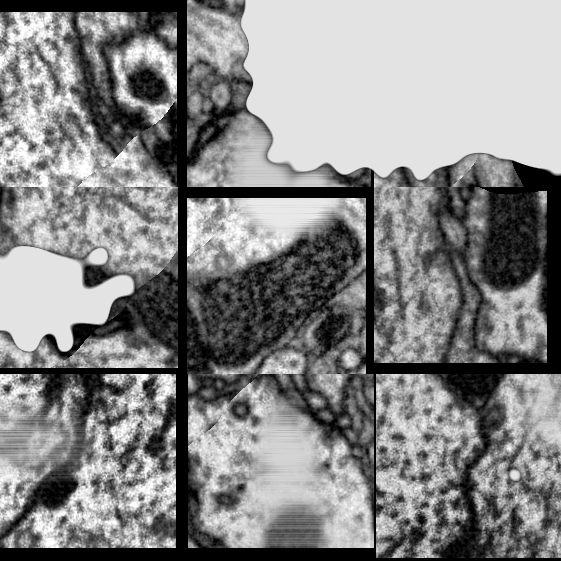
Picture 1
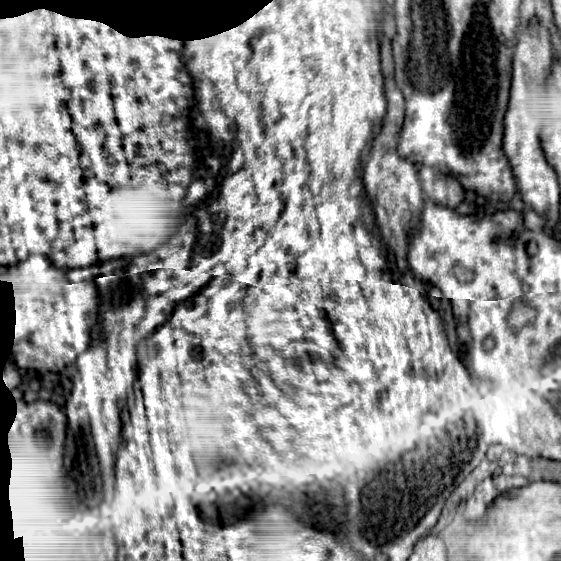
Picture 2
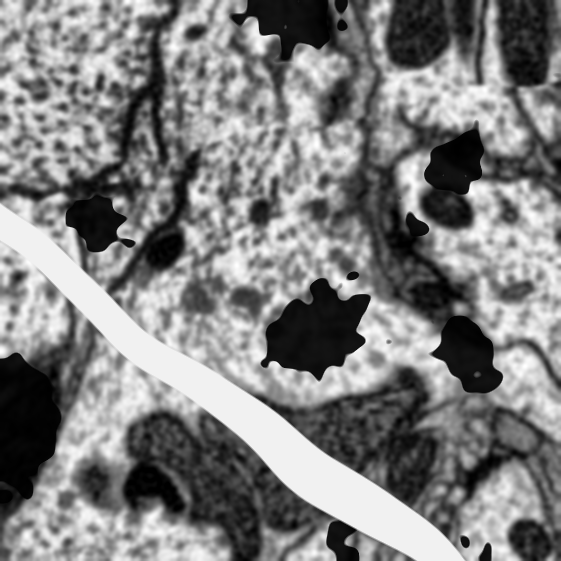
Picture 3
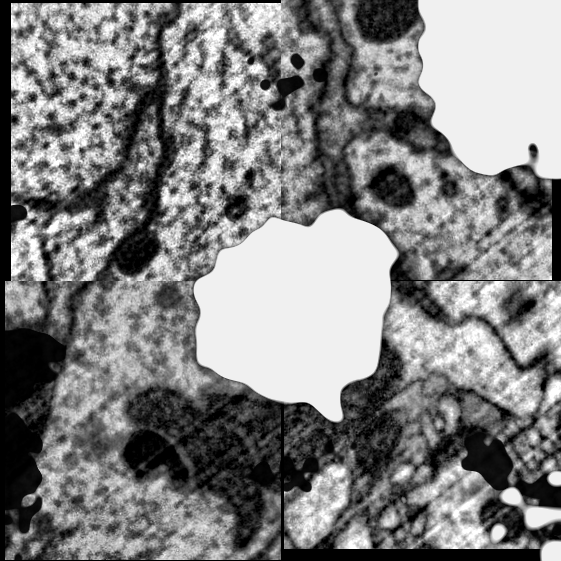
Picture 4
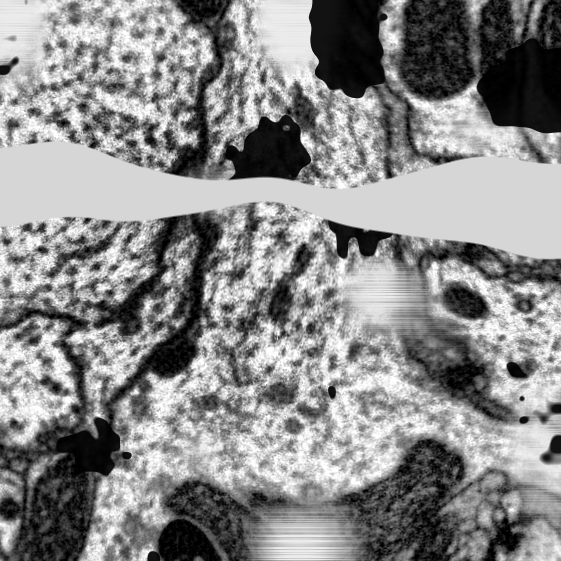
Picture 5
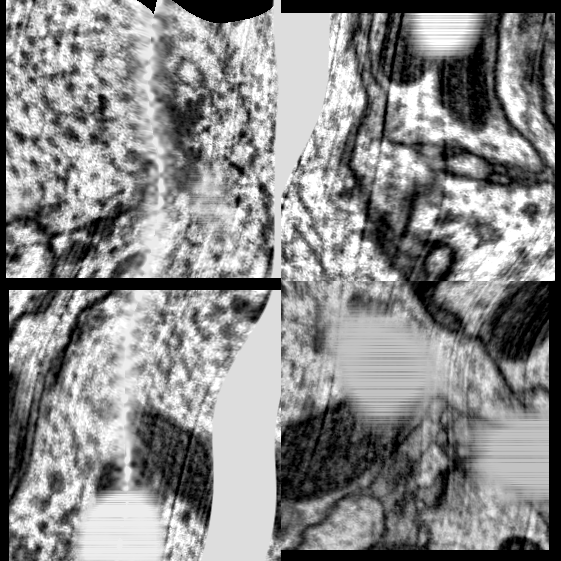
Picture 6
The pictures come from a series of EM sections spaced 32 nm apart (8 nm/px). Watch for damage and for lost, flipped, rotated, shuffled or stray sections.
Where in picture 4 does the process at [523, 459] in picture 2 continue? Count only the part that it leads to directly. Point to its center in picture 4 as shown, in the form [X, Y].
[448, 406]

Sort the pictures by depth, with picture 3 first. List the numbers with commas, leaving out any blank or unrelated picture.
3, 4, 5, 1, 6, 2

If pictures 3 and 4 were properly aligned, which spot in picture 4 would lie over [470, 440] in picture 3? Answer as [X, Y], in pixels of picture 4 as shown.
[436, 420]

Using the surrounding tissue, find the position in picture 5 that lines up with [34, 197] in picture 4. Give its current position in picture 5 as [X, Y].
[58, 313]

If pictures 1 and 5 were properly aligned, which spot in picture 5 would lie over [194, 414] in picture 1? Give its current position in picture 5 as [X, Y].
[501, 291]

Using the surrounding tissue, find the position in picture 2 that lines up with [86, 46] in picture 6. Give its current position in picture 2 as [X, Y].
[123, 94]

